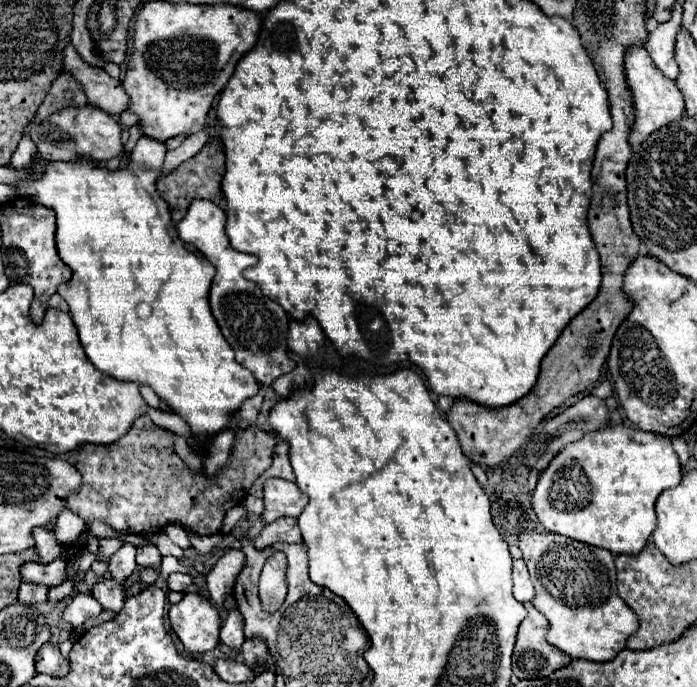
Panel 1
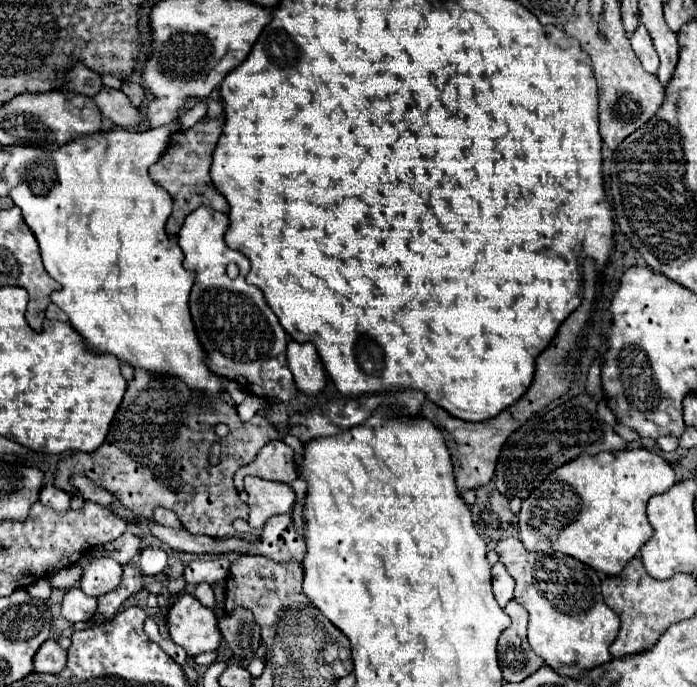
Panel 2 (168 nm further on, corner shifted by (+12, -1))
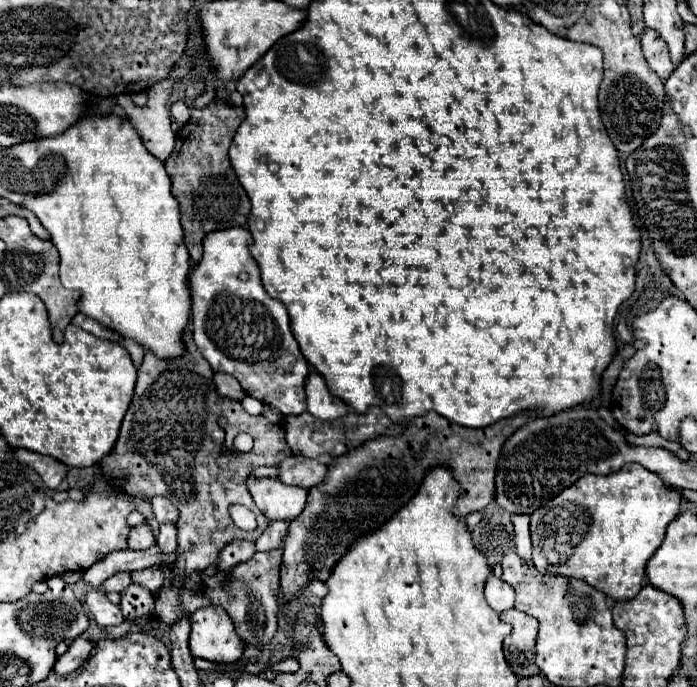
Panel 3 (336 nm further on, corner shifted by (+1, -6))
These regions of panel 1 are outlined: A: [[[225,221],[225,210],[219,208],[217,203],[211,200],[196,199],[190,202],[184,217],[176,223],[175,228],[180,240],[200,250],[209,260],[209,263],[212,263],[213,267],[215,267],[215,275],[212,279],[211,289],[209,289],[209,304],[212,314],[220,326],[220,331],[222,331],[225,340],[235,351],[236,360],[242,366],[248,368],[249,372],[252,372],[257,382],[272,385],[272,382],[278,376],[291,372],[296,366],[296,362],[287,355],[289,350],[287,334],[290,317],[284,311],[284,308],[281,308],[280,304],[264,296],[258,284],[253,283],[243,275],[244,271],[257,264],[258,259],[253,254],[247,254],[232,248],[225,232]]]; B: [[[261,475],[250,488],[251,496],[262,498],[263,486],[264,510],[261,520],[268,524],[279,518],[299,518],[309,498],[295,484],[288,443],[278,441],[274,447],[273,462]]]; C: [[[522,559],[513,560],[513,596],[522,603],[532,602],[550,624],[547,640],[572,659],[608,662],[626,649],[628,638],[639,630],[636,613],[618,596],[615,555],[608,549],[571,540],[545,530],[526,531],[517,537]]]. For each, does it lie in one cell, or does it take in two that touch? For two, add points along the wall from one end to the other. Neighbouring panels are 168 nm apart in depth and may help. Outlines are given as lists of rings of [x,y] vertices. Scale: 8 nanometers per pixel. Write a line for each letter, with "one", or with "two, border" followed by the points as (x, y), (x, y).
A: one
B: two, border (294, 481), (272, 477), (263, 486)
C: two, border (522, 558), (534, 589), (531, 601)

